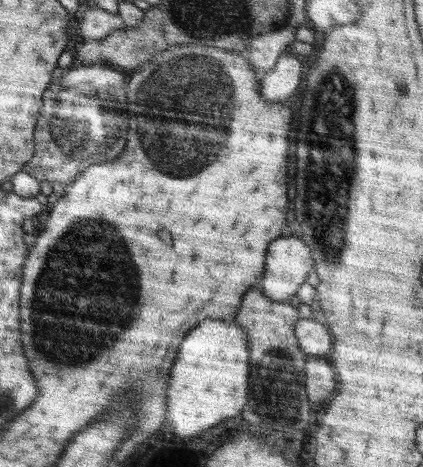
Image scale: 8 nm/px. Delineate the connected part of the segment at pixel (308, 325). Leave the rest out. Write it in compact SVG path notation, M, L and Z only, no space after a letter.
M313 318L299 319L295 324L295 335L308 356L322 356L332 348L332 338L328 330Z

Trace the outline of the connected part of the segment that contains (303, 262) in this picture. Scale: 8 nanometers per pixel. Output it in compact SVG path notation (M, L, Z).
M288 234L268 246L261 292L275 301L289 301L313 271L314 259L304 239Z

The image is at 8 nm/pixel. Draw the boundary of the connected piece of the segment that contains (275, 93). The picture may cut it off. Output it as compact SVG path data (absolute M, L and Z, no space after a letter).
M288 51L282 53L274 68L259 75L259 85L262 88L262 96L266 100L284 103L289 96L294 95L300 82L304 80L306 64L291 55Z

